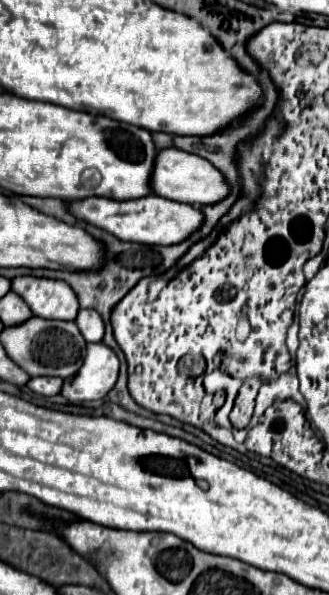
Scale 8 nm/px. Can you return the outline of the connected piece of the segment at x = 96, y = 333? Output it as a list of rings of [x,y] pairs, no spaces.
[[[80,309],[80,315],[76,317],[76,325],[80,327],[80,331],[82,331],[82,335],[84,335],[84,339],[88,343],[100,343],[102,341],[102,337],[104,337],[104,321],[102,321],[98,311],[92,311],[92,309],[82,311]]]

